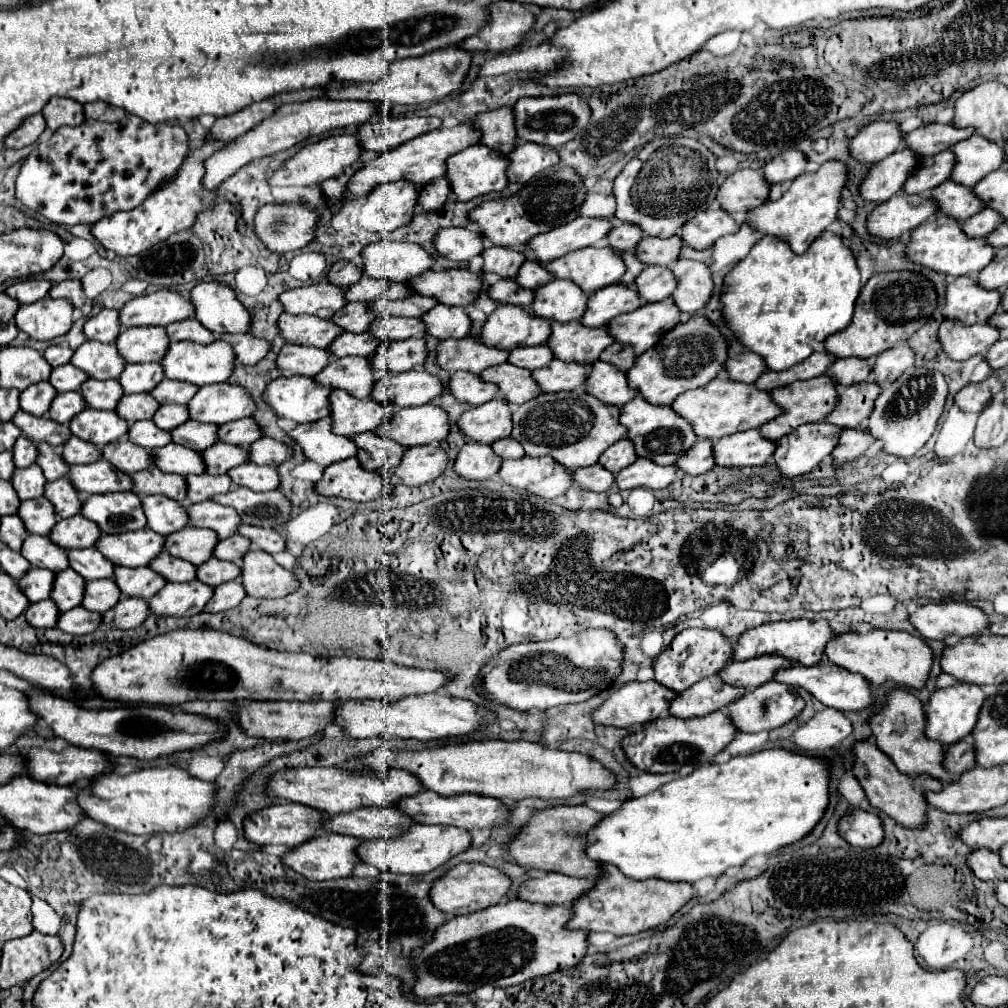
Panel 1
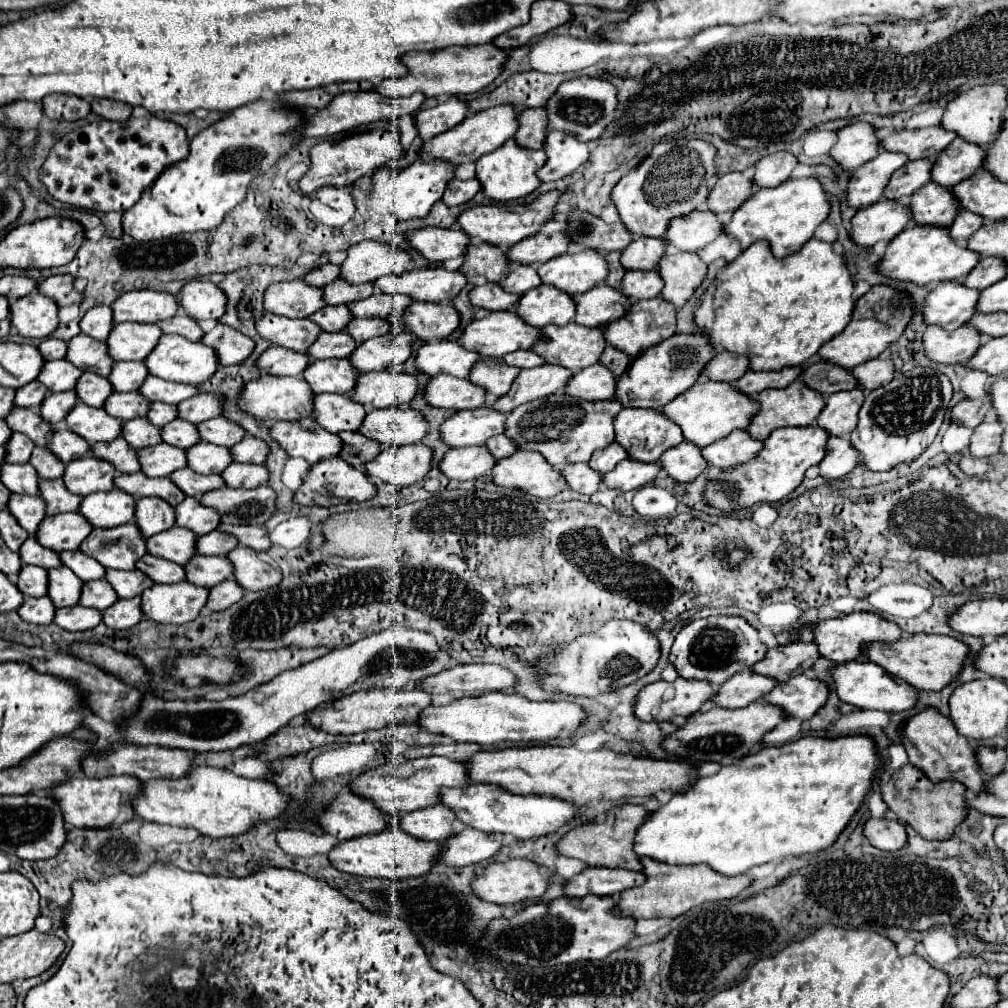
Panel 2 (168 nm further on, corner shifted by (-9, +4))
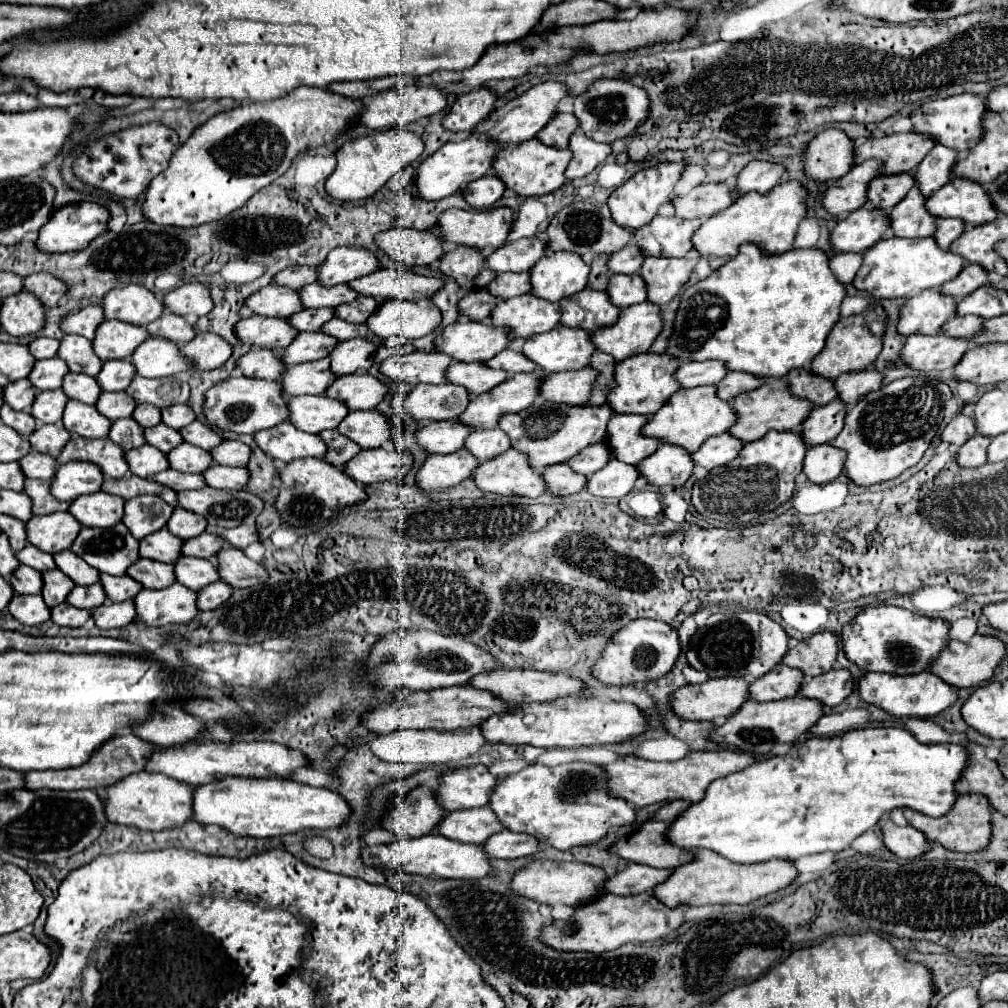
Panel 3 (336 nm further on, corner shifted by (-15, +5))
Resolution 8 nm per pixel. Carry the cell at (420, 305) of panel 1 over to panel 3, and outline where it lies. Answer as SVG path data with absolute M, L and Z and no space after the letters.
M359 296L359 298L355 298L355 302L349 302L349 304L335 308L335 312L337 312L337 318L343 318L343 320L355 322L355 324L363 324L377 310L377 306L379 304L375 298Z

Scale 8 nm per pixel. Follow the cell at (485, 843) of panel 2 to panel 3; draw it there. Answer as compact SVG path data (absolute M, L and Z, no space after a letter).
M509 830L497 832L483 844L483 850L489 858L521 858L531 856L539 850L539 844L529 834L515 834Z

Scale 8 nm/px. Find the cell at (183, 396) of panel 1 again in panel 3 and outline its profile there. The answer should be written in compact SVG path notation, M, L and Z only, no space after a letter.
M133 378L131 386L125 390L137 402L149 402L159 408L173 404L185 404L189 400L189 384L179 378Z

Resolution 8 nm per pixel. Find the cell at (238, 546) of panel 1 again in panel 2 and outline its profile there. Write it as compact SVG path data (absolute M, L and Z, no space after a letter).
M213 531L197 539L197 555L227 555L233 547L237 547L237 539L221 531Z

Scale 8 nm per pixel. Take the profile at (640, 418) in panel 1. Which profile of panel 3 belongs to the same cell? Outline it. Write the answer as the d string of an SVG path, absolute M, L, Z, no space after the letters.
M615 414L611 418L611 424L607 424L607 444L617 460L637 466L659 448L659 438L647 438L641 434L645 424L647 416Z

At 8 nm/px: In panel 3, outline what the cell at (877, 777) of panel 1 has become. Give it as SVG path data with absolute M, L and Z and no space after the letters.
M961 794L957 796L953 808L941 816L941 818L931 818L925 814L919 814L915 810L903 808L903 816L907 818L907 822L921 830L931 842L939 842L941 846L945 846L947 850L955 850L955 852L977 852L983 846L987 846L989 836L991 836L991 824L989 824L989 802L983 794Z

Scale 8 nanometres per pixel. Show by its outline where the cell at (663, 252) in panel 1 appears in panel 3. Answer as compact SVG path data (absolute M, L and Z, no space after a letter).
M627 244L623 250L609 256L607 266L611 274L637 274L643 266L643 260L645 254L641 252L641 248L635 244Z

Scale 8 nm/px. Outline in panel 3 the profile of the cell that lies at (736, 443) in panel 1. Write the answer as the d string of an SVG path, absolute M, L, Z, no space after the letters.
M721 434L721 436L713 436L709 438L695 454L693 460L695 464L713 470L717 466L723 466L725 462L731 462L733 458L739 456L739 452L743 450L743 440L731 436L731 434Z

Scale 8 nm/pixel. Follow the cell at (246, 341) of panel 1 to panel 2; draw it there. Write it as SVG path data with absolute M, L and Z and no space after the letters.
M217 325L215 329L211 329L209 333L205 333L201 337L203 343L207 343L207 347L213 347L213 351L217 351L217 359L221 359L221 365L237 365L241 363L245 357L251 355L255 341L241 335L239 331L227 327L227 325Z

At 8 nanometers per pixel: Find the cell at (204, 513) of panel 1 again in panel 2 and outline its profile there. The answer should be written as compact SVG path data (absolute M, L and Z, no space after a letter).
M187 497L183 503L175 507L175 525L185 527L195 535L205 535L215 531L217 523L219 515L213 509L203 507L195 497Z

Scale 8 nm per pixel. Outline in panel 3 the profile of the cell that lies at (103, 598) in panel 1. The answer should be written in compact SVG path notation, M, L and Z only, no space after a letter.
M99 582L91 586L75 586L67 596L67 602L71 606L88 610L101 606L105 600L107 600L107 594Z

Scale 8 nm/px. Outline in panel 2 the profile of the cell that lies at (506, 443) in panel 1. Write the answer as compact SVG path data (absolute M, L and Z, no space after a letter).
M497 435L497 437L493 437L493 439L487 439L487 441L485 441L485 447L487 447L487 451L489 451L495 459L509 457L509 455L513 455L513 453L517 451L515 445L509 443L509 439L507 439L505 435Z

